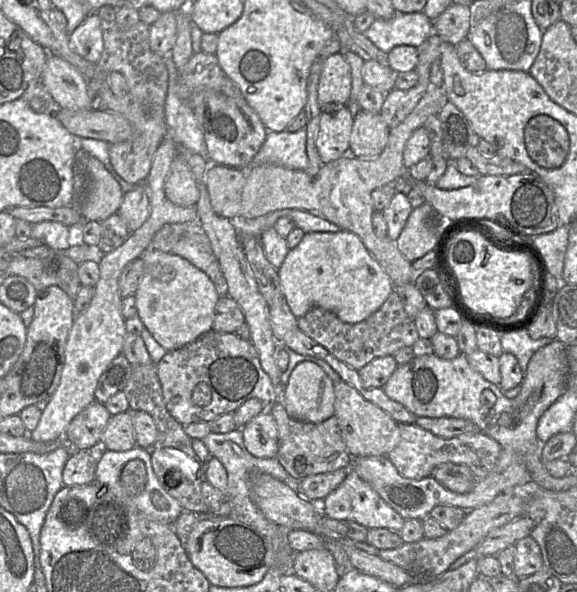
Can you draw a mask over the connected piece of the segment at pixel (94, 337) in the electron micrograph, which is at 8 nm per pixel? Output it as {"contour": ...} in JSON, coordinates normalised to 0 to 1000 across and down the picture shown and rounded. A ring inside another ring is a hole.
{"contour":[[[288,231],[276,245],[251,306],[260,340],[260,363],[255,373],[225,395],[213,414],[192,427],[180,429],[172,443],[173,470],[163,485],[163,500],[154,519],[130,532],[113,586],[111,618],[104,647],[92,667],[73,684],[64,721],[49,735],[59,745],[90,747],[111,742],[114,725],[125,708],[165,677],[163,659],[168,645],[192,613],[210,598],[213,576],[220,563],[217,537],[210,527],[211,502],[205,475],[220,446],[243,436],[262,417],[270,394],[286,380],[336,377],[343,370],[340,350],[314,350],[298,343],[288,331],[284,313],[295,279],[307,264],[307,248],[300,235]]]}

